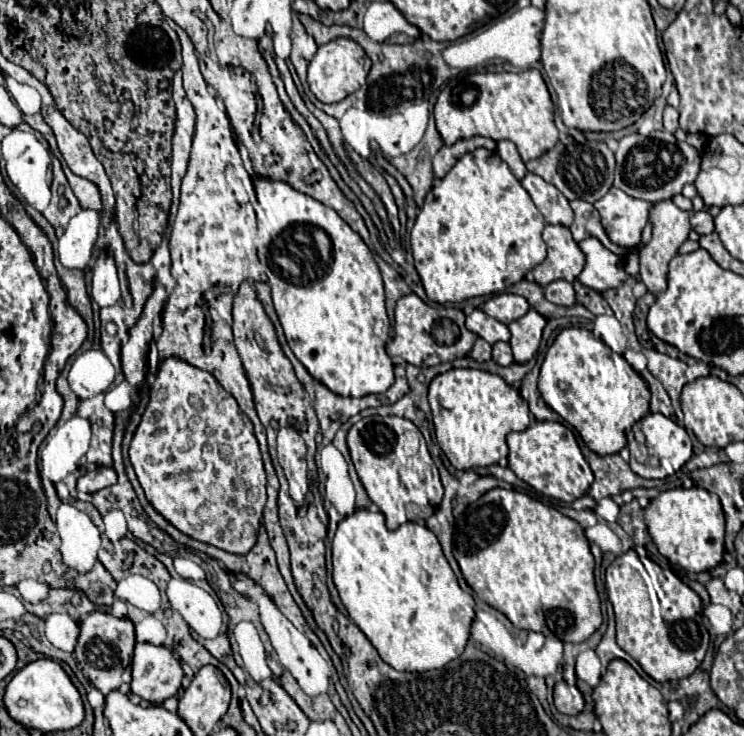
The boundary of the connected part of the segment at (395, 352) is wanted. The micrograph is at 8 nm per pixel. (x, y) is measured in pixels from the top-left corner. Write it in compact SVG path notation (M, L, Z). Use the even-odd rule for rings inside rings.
M407 294L407 296L401 296L397 300L397 306L395 306L395 336L387 342L387 354L389 356L399 356L403 358L405 362L413 364L413 366L419 366L419 368L427 368L427 366L435 366L439 362L451 362L455 358L461 358L465 354L471 352L473 344L475 344L477 336L465 328L465 314L457 308L447 308L447 306L439 306L439 308L433 308L429 304L425 304L417 294ZM437 318L449 318L453 320L461 334L459 334L459 340L451 346L439 346L433 336L431 336L431 326Z

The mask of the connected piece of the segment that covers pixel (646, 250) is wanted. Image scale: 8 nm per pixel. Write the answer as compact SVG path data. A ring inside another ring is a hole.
M661 200L657 204L651 206L649 210L649 222L653 226L653 234L651 234L651 242L643 246L643 250L639 252L639 266L641 266L641 280L647 286L647 290L651 294L659 294L661 290L665 290L667 284L667 264L669 260L677 254L679 246L687 240L689 236L689 212L681 210L673 200Z

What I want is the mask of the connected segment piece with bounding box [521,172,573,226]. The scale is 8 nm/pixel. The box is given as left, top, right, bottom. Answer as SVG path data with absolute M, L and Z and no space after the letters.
M527 172L525 178L521 180L523 188L529 192L531 200L539 208L539 212L545 216L547 224L561 224L561 226L571 226L573 222L573 210L569 206L569 200L553 188L553 184L545 182L541 176Z

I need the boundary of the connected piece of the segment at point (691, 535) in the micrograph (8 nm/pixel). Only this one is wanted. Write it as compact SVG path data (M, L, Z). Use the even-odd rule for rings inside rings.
M675 488L661 492L645 508L645 524L659 552L687 572L711 570L723 560L725 514L719 498L703 488Z

